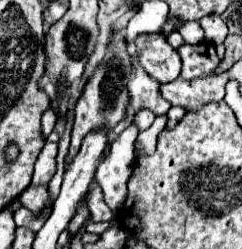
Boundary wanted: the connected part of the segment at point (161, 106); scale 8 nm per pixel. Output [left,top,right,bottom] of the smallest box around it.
[113,55,171,133]

